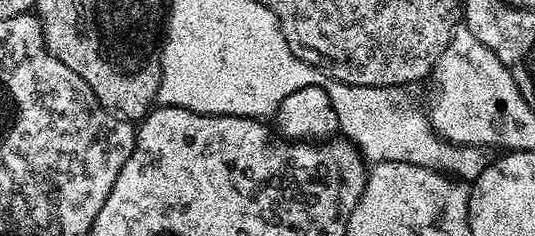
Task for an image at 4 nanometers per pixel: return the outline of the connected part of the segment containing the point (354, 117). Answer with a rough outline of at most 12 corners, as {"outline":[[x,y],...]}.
{"outline":[[331,81],[339,131],[372,164],[471,185],[492,148],[442,139],[386,87]]}

